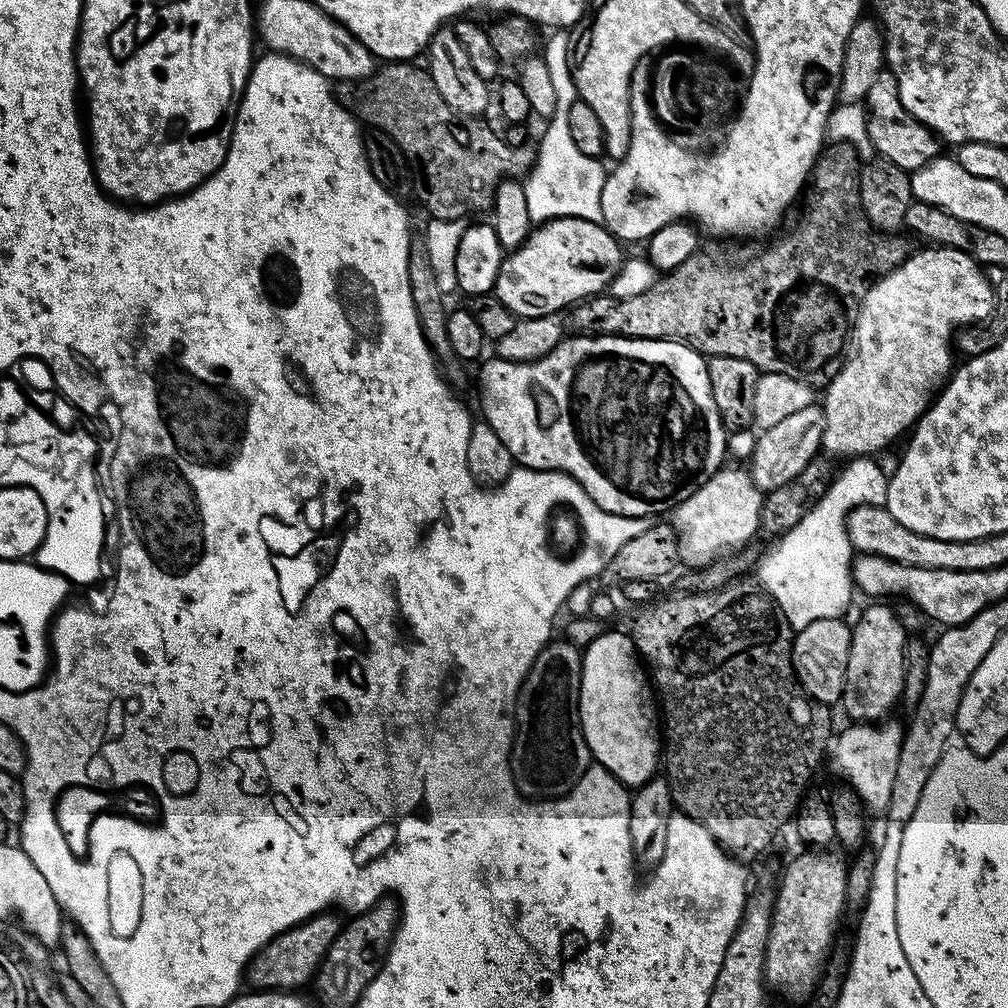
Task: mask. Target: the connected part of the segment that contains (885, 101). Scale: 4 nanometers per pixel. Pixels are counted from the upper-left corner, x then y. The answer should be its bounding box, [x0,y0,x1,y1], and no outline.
[866,71,942,174]

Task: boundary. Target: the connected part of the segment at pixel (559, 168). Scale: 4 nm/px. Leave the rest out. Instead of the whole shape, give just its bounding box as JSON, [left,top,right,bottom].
[523,29,606,222]

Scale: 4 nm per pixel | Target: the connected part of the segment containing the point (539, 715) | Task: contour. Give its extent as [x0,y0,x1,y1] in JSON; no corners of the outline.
[512,638,593,800]

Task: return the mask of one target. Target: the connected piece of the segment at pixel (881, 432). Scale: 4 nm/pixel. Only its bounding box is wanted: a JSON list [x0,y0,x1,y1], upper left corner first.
[821,246,996,458]

